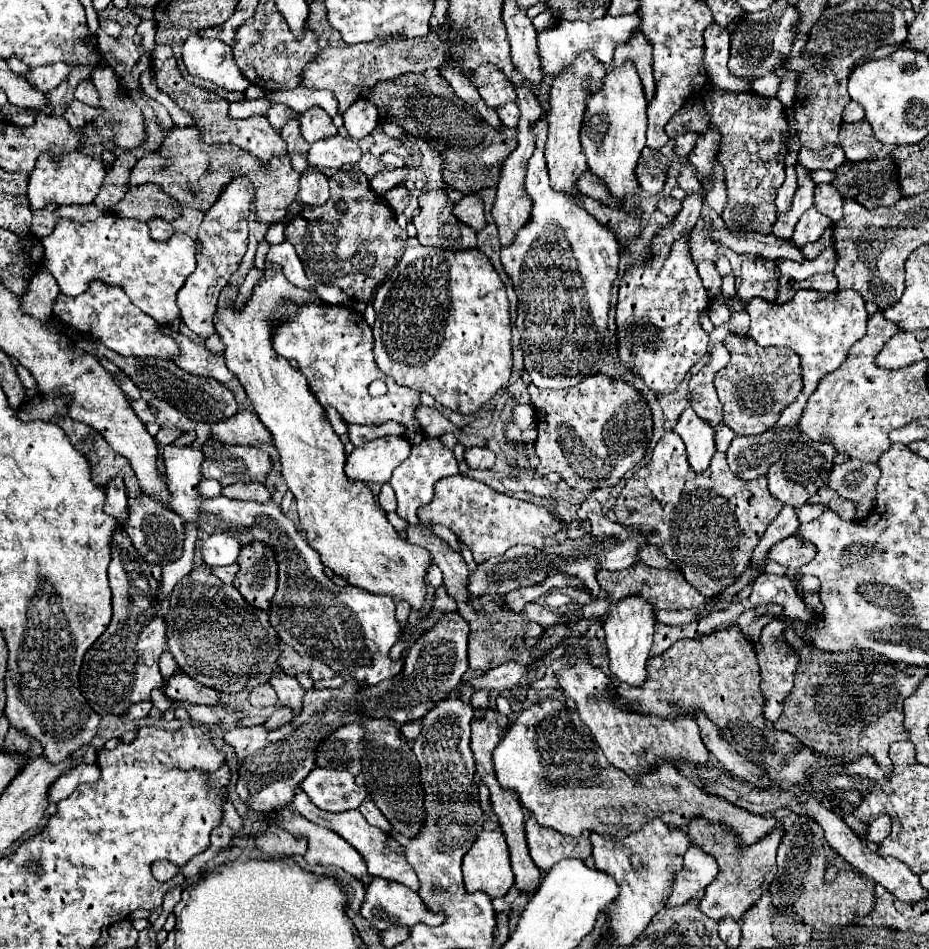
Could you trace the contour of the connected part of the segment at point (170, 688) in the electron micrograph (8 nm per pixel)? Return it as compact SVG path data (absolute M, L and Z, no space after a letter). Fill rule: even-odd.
M174 675L166 685L166 695L172 701L190 701L190 703L204 703L210 707L226 707L222 705L222 693L198 685L196 681L190 681L186 675Z

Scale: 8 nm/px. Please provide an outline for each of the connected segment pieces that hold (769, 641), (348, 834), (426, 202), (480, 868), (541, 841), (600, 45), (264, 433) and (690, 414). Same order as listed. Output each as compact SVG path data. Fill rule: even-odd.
M780 619L768 623L762 629L758 641L762 649L756 655L760 665L760 675L762 675L760 691L766 701L762 715L772 723L778 721L782 713L782 703L786 695L792 691L794 669L798 665L798 657L794 657L794 653L790 653L790 649L786 649L786 645L782 647L782 641L778 641L778 637L782 637L784 627L786 625Z
M298 789L298 793L294 795L294 801L292 801L290 809L296 811L298 815L302 815L304 819L314 821L316 825L326 827L326 829L338 833L342 839L346 839L346 841L366 859L368 871L370 871L374 877L382 877L382 879L390 879L390 881L402 883L402 885L410 887L412 891L418 891L418 889L420 889L416 871L414 871L414 869L410 867L410 863L406 861L404 847L402 847L390 833L384 833L384 831L380 831L380 829L368 825L368 821L362 817L362 813L360 813L358 809L354 809L354 811L342 811L342 813L328 813L328 811L322 811L322 809L318 809L318 807L308 799L308 795L306 795L302 789Z
M428 191L420 197L422 213L414 217L414 227L418 231L420 245L464 251L476 247L476 233L462 225L452 213L452 201L446 191Z
M484 829L474 845L470 847L470 851L464 855L464 863L462 863L462 875L464 875L464 887L468 893L476 893L482 891L486 893L490 899L496 897L504 897L508 893L508 889L514 885L514 873L510 867L510 857L508 857L508 845L504 839L504 833L500 829Z
M526 813L526 841L528 841L530 857L542 873L550 871L560 859L576 857L584 861L592 853L588 831L576 839L562 837L552 829L540 827L534 821L534 817L530 817L530 813Z
M622 15L622 17L600 17L594 21L558 21L554 27L540 31L538 33L538 57L540 57L540 73L544 77L556 77L560 73L564 73L566 69L572 67L574 59L578 57L578 53L582 51L592 51L594 59L598 63L604 65L604 69L608 71L612 67L612 55L618 43L626 41L626 37L630 37L630 33L634 33L634 29L640 29L640 21L638 15Z
M238 411L230 419L212 425L212 437L230 445L264 445L272 443L268 429L260 423L256 413Z
M688 407L680 415L678 423L672 429L674 433L680 435L680 439L686 445L686 455L688 463L696 473L702 473L708 469L712 455L716 453L714 447L714 429L710 425L702 423L702 419L696 417L696 413Z

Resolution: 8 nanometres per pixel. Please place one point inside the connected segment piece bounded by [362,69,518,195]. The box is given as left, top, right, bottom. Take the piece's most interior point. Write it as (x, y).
(462, 136)

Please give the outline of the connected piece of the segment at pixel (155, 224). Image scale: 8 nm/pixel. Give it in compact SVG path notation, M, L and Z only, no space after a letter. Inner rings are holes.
M160 219L148 221L148 227L150 227L152 239L156 239L156 241L168 241L172 237L172 233L174 233L172 225L168 221L160 221Z

